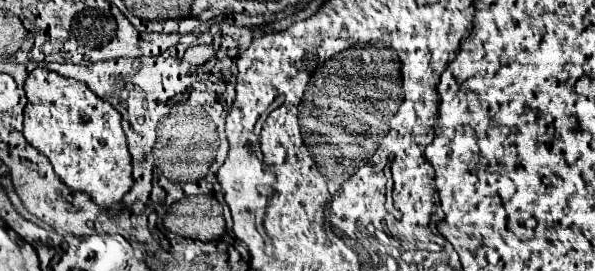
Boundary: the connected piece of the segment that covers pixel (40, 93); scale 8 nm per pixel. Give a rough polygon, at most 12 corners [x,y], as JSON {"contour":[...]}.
{"contour":[[29,73],[25,139],[111,217],[135,183],[121,113]]}

